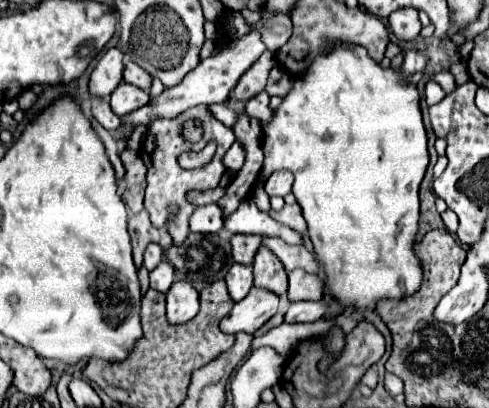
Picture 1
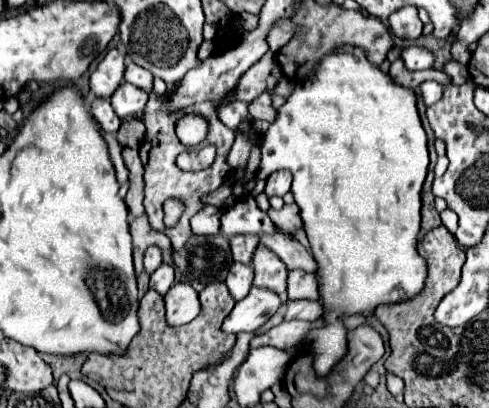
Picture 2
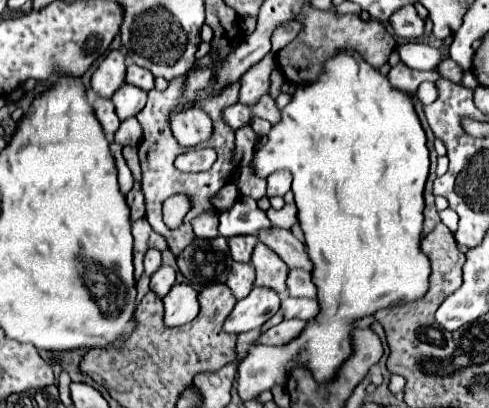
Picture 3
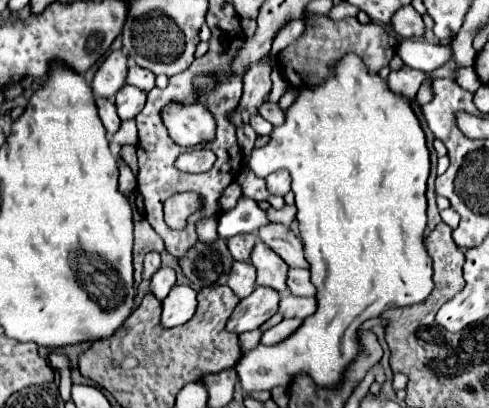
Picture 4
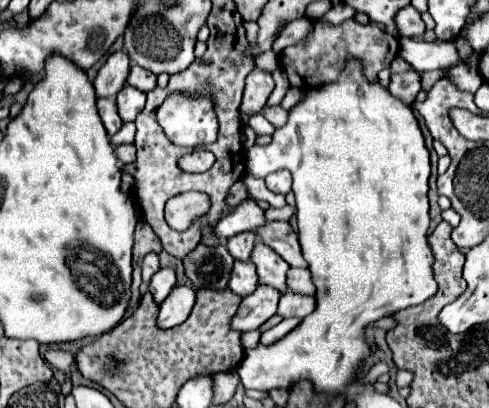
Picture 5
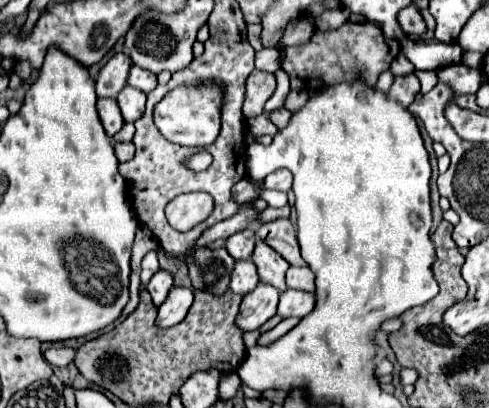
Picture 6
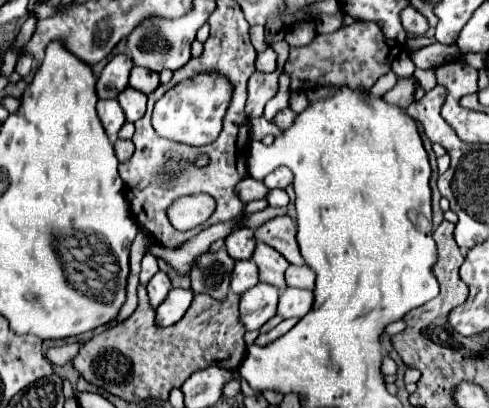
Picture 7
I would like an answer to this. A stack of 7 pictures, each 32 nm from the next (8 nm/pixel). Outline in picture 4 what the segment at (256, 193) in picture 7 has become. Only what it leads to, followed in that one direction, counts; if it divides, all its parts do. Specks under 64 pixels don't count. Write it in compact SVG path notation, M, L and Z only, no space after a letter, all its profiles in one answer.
M232 182L232 186L228 190L224 190L224 200L220 200L220 206L224 210L232 210L242 196L244 196L242 194L242 186L238 182Z

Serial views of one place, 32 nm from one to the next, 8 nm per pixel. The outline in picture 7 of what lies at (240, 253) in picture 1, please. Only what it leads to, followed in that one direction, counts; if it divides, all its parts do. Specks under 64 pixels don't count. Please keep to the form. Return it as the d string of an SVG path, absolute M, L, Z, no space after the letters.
M238 228L226 238L226 250L232 260L248 260L254 252L254 230L252 228Z

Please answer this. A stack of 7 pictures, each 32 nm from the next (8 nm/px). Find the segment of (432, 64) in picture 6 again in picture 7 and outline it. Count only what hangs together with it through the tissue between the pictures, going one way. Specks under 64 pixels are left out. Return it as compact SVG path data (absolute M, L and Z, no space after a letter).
M436 42L410 52L410 58L418 60L418 68L436 68L436 64L444 64L444 60L456 60L456 56L460 56L460 50L454 44L444 46Z

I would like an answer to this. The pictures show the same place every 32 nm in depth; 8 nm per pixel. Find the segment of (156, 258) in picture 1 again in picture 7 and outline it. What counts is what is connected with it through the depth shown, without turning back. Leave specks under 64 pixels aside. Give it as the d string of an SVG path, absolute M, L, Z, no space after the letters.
M144 256L142 258L142 272L140 272L140 284L146 286L148 280L158 272L158 264L156 264L156 258L152 256Z

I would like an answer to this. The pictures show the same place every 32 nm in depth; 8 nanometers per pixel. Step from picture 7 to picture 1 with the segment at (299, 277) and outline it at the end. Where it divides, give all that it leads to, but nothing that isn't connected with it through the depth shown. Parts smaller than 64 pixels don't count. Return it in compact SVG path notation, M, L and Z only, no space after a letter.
M292 270L288 274L288 300L322 300L322 286L320 276L304 270Z

